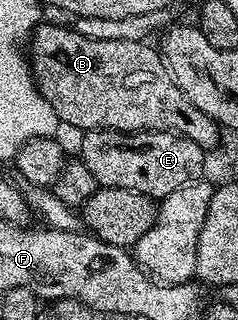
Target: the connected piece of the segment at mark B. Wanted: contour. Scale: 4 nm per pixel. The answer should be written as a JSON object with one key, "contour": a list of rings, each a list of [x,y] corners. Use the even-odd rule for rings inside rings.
{"contour":[[[43,22],[39,27],[33,30],[30,36],[30,42],[27,44],[26,51],[32,54],[30,57],[30,70],[32,73],[32,81],[40,96],[44,98],[50,105],[50,109],[54,109],[57,120],[61,124],[69,123],[72,127],[80,127],[81,132],[85,131],[122,131],[131,133],[134,131],[171,131],[177,135],[186,135],[189,139],[199,143],[205,149],[211,149],[220,139],[222,134],[221,128],[218,126],[216,120],[211,119],[209,115],[204,115],[195,105],[192,100],[184,94],[184,90],[180,88],[172,74],[168,72],[164,65],[163,58],[155,46],[147,47],[149,44],[144,41],[126,41],[125,39],[92,39],[88,35],[83,35],[78,29],[72,31],[68,27],[58,27],[54,23]]]}

